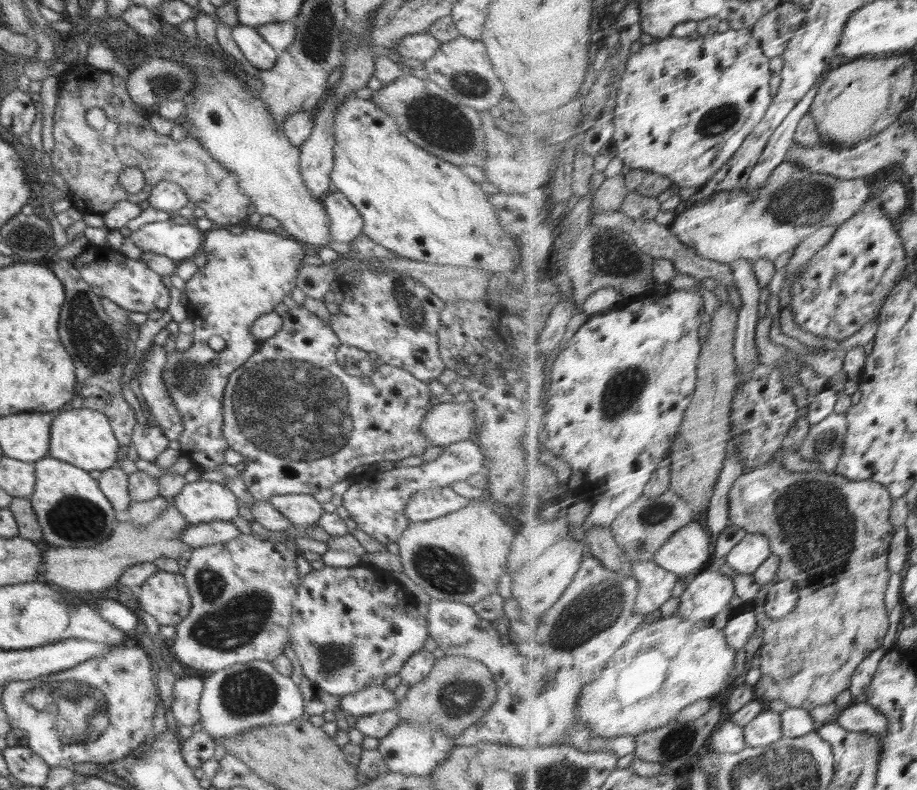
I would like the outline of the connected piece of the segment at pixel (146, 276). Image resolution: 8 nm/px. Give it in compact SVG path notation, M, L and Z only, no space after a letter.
M88 246L72 264L77 268L81 279L89 284L92 292L100 298L111 300L114 305L128 312L166 311L170 304L169 287L164 283L163 277L148 268L146 263L138 262L138 259L129 259L120 251L113 251L105 246Z

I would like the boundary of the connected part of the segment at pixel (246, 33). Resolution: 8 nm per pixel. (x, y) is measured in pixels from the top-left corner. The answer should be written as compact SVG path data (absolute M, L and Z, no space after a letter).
M239 24L232 28L231 35L252 66L259 70L270 70L275 65L277 51L256 32L255 27Z

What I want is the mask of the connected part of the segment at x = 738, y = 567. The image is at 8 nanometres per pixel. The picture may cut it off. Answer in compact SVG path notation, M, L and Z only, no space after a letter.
M749 532L727 556L727 562L737 573L754 575L772 555L771 538Z

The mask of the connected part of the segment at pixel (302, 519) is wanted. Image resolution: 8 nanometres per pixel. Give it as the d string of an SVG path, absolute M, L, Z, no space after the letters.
M280 494L271 496L268 502L298 530L318 525L324 512L322 505L310 494Z

